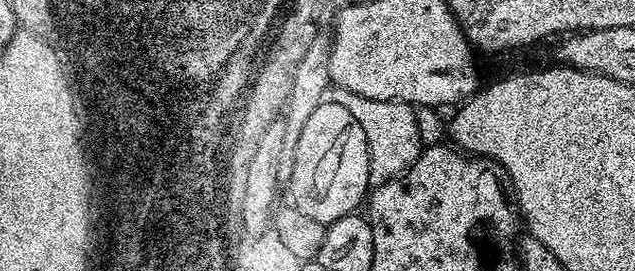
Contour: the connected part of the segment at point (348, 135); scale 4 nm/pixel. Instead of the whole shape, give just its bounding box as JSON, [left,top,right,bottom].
[289,100,370,224]

